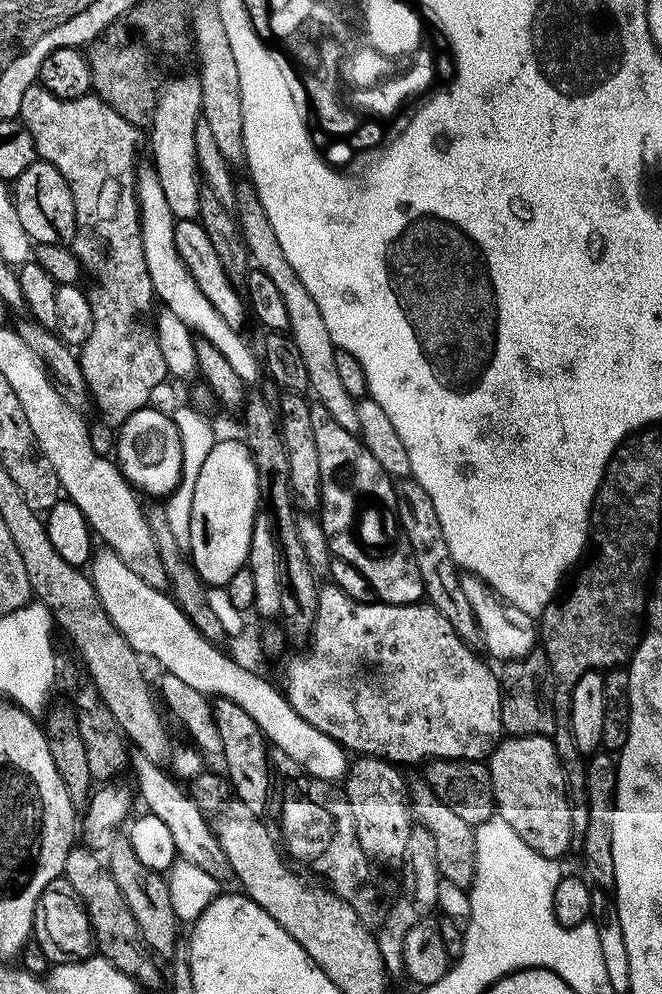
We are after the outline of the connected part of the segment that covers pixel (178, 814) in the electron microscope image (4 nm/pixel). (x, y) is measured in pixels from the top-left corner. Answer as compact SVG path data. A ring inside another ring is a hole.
M133 751L130 756L130 768L136 771L136 784L140 787L140 796L149 813L157 815L170 830L174 838L174 846L179 859L186 862L194 862L194 866L206 870L218 881L227 882L233 879L232 867L218 842L213 825L208 825L204 817L205 809L195 799L192 800L179 788L181 785L165 769L150 762L146 754L140 751ZM204 811L204 812L203 812Z

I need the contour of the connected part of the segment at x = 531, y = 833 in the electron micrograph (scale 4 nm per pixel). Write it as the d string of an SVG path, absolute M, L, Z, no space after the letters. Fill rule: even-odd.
M508 736L492 749L487 761L488 773L492 779L492 789L496 799L496 812L530 846L532 852L543 859L559 861L560 856L572 848L572 801L568 791L568 781L564 779L564 766L556 745L547 736Z

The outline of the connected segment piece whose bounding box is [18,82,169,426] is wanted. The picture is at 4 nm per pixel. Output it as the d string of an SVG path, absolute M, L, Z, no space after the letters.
M39 82L29 86L26 94L22 94L18 119L26 126L26 130L30 130L37 157L50 162L60 171L74 198L76 237L72 239L70 248L80 260L81 269L96 279L96 285L87 289L94 322L90 338L79 345L78 359L94 408L96 404L106 423L119 426L139 408L148 407L154 386L165 383L169 375L166 358L162 358L162 346L158 346L156 337L156 321L152 312L154 293L150 270L146 268L146 250L142 246L140 204L136 201L136 147L140 144L141 133L118 110L112 109L97 95L63 100Z

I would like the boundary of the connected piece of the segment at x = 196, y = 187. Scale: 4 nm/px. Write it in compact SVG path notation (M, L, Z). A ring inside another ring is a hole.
M199 75L176 76L159 89L150 125L152 156L156 159L154 167L158 182L162 182L166 202L177 220L194 220L200 215L202 177L197 167L195 127L202 116L201 110L202 86Z

